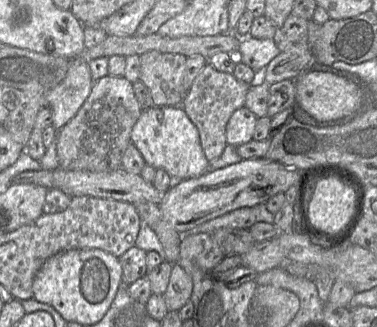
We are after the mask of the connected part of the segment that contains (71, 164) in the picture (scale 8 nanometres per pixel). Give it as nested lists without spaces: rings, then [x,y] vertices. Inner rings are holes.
[[[106,75],[94,81],[90,94],[77,111],[56,135],[59,167],[64,170],[103,172],[122,168],[122,156],[131,143],[132,128],[142,112],[133,93],[132,83],[124,76]]]

